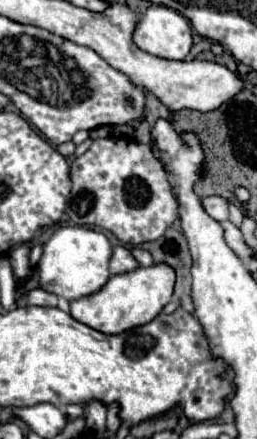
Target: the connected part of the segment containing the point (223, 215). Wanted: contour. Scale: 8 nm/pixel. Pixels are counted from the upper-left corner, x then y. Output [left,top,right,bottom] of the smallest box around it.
[202,196,228,222]

